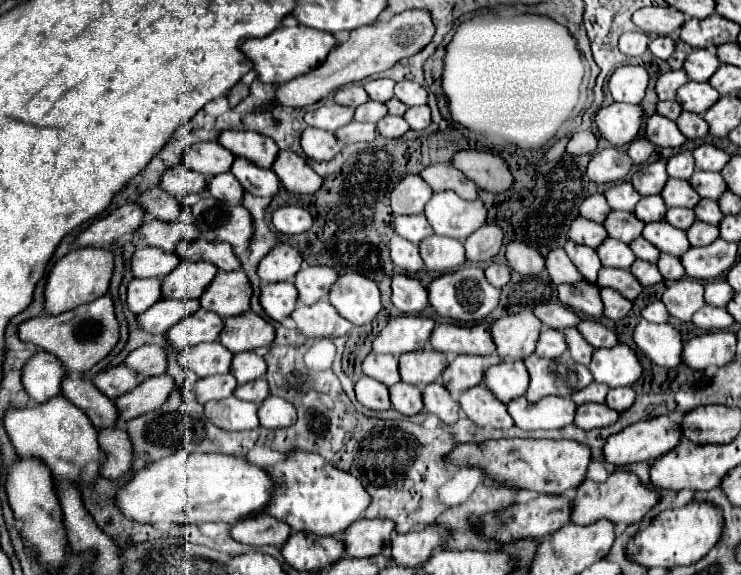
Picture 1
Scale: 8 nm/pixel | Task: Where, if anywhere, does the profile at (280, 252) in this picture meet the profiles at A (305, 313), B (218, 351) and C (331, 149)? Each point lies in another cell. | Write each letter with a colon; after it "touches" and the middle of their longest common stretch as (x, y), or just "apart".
A: apart
B: apart
C: apart

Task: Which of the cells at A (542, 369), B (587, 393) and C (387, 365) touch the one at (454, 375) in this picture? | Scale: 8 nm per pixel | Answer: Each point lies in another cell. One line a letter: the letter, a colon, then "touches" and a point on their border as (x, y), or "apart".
A: apart
B: apart
C: apart

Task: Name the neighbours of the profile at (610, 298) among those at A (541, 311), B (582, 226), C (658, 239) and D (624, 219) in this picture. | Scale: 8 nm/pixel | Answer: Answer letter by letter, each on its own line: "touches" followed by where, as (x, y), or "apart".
A: apart
B: apart
C: apart
D: apart

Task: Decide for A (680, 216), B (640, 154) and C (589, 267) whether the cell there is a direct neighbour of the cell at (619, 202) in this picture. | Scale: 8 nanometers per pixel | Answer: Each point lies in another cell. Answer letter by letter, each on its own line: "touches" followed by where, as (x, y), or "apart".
A: apart
B: apart
C: apart

